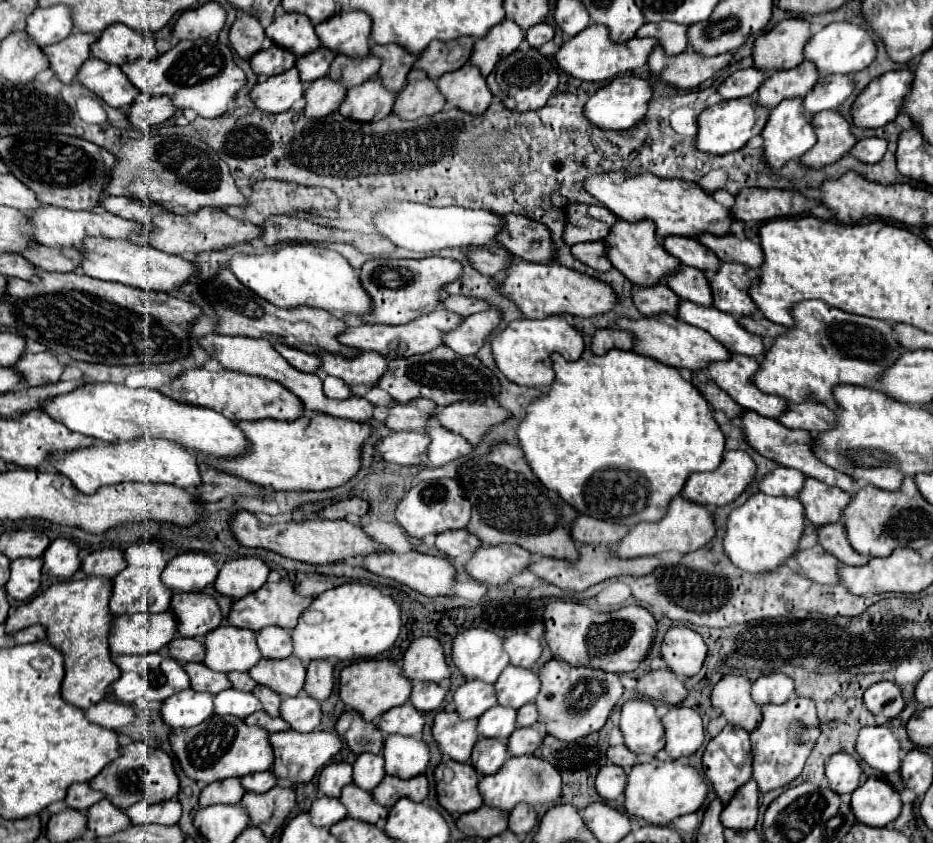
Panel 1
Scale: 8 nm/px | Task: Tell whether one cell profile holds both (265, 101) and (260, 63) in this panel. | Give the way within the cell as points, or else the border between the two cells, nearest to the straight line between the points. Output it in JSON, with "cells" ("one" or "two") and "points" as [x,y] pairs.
{"cells":"two","points":[[269,77],[285,73],[285,71],[289,71],[289,69],[292,69],[294,66],[296,66]]}

